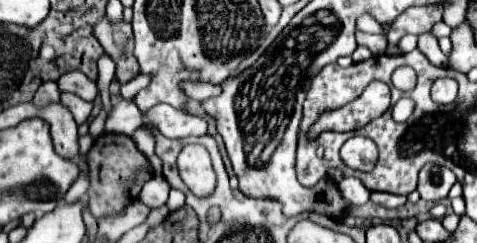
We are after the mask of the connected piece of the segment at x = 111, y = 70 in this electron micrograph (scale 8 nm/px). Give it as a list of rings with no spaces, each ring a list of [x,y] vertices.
[[[103,54],[99,58],[99,80],[97,80],[97,86],[99,86],[99,92],[101,92],[101,100],[103,100],[103,110],[107,112],[109,116],[109,110],[113,108],[111,102],[109,102],[109,82],[113,80],[115,76],[115,62]]]

